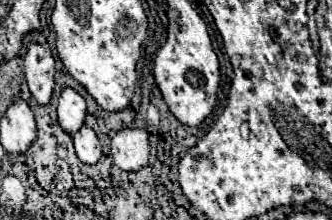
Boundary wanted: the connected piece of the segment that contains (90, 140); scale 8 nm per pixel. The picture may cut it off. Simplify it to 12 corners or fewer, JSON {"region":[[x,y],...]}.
{"region":[[91,127],[73,135],[77,157],[93,165],[101,157],[101,143]]}

